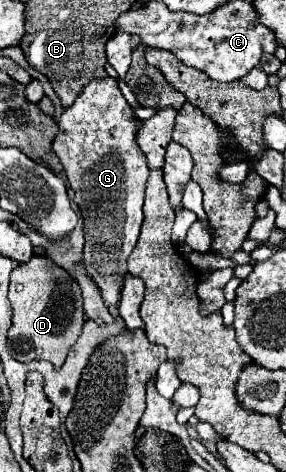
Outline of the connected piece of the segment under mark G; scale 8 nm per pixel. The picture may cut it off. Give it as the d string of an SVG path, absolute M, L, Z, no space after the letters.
M104 77L104 79L92 79L76 97L74 105L66 107L60 123L58 123L58 135L52 143L52 151L58 155L60 163L64 165L64 173L68 177L70 187L74 189L74 201L78 203L82 217L84 217L84 265L94 279L94 283L100 287L102 297L110 309L116 309L120 301L120 287L122 287L122 275L126 275L126 259L132 253L136 239L140 235L142 225L142 205L144 205L144 191L146 191L146 179L150 169L146 169L146 155L142 155L142 149L138 147L138 127L142 125L142 119L134 115L134 109L124 99L118 79Z

